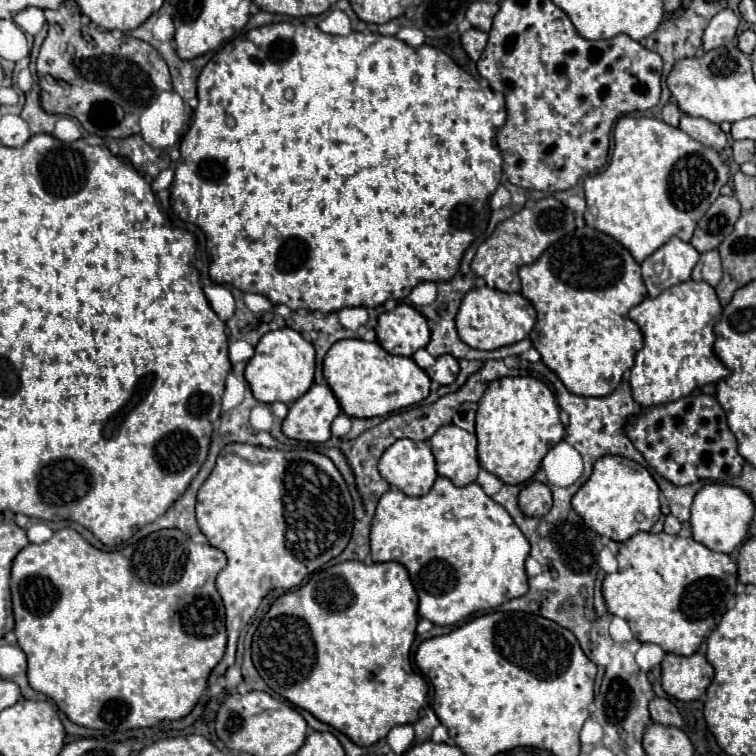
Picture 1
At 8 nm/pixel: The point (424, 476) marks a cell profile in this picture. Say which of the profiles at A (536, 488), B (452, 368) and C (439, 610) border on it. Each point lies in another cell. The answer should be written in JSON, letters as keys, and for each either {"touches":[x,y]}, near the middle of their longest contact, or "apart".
{"A":"apart","B":"apart","C":{"touches":[415,496]}}

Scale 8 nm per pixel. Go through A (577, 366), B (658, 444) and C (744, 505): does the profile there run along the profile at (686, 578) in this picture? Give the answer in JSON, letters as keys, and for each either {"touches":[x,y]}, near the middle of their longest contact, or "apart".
{"A":"apart","B":"apart","C":{"touches":[708,547]}}

